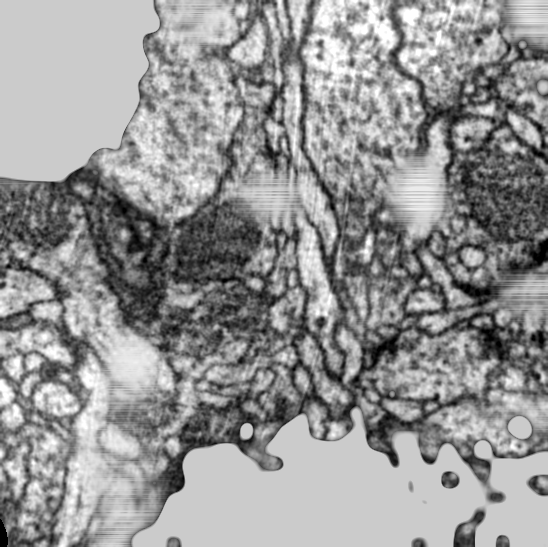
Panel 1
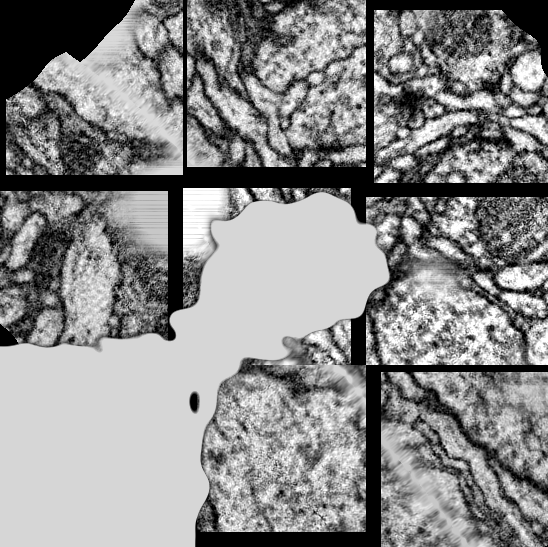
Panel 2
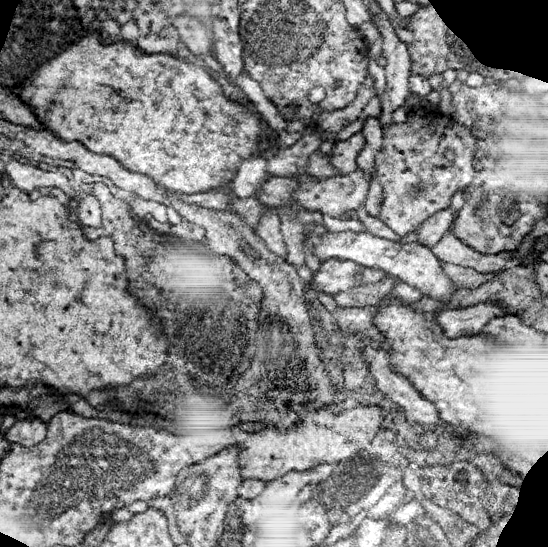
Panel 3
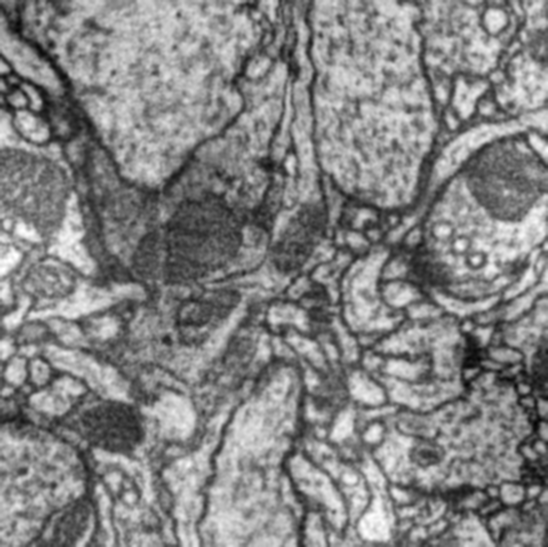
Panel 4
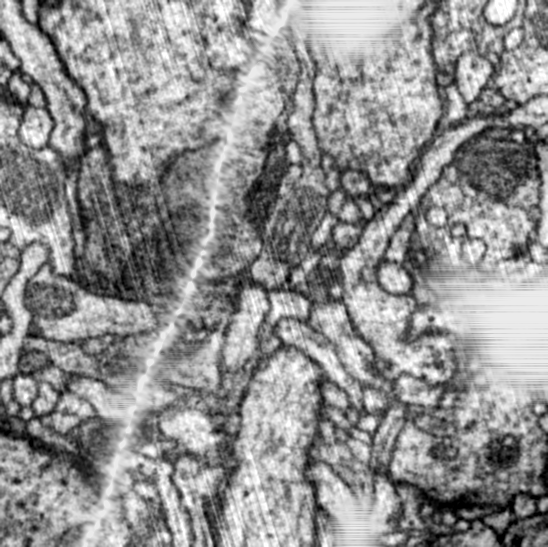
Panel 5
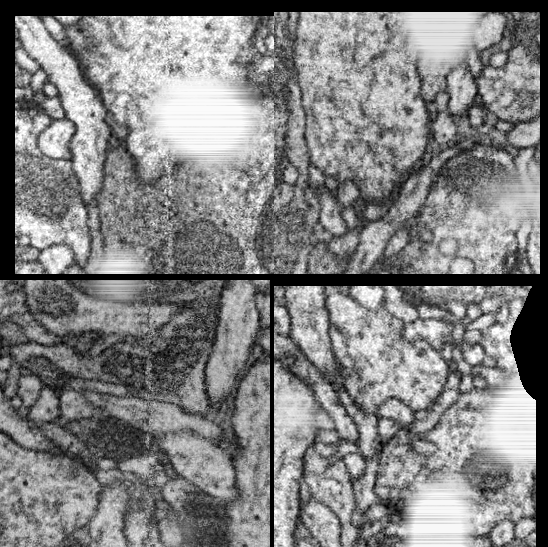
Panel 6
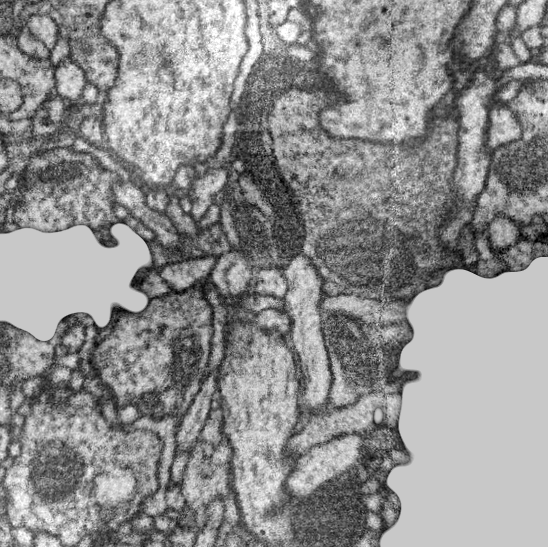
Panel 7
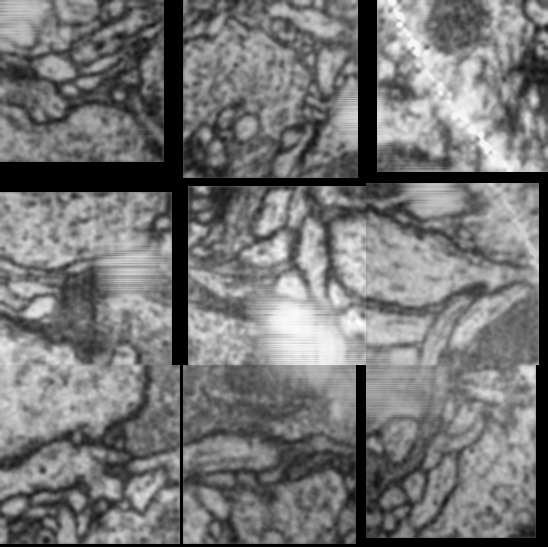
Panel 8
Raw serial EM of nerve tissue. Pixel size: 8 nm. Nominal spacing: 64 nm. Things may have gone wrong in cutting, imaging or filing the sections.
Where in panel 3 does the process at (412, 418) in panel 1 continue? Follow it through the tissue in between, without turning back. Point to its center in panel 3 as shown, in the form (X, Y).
(431, 232)

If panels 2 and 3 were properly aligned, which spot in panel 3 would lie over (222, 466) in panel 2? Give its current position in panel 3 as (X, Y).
(91, 373)

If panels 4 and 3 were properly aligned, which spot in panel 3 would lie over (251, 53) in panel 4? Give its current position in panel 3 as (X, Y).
(69, 216)

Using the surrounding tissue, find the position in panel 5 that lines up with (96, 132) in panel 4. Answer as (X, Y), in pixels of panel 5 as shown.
(92, 135)

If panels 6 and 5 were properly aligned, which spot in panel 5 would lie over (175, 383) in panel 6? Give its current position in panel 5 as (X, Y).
(183, 369)

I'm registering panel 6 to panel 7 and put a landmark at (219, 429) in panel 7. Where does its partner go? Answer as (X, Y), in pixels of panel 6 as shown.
(320, 447)

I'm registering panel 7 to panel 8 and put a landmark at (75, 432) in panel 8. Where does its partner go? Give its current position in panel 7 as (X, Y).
(438, 63)

